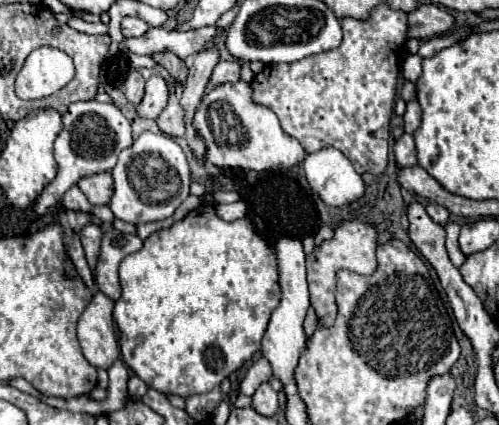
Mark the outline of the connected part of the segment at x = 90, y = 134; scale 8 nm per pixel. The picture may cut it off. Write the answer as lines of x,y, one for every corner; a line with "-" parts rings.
78,101
68,107
64,113
64,129
56,139
54,155
58,161
58,175
50,183
52,191
42,193
32,209
38,217
44,217
46,209
60,203
60,197
66,189
70,189
82,175
92,175
94,171
110,171
120,155
122,149
130,147
132,135
130,135
130,123
120,113
120,109
112,103
100,103
100,101

